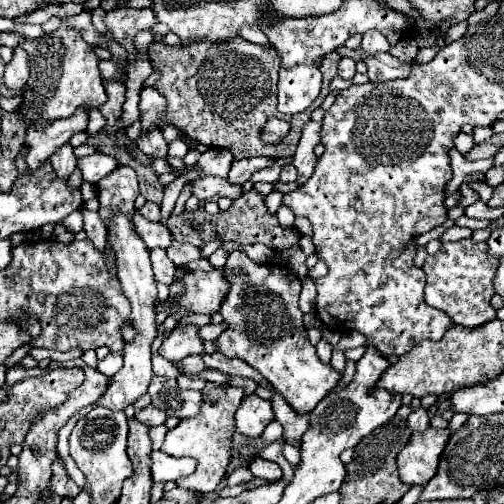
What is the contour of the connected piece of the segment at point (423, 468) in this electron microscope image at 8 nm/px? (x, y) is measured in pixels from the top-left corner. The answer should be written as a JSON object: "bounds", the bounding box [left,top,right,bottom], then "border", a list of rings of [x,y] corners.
{"bounds":[398,429,450,487],"border":[[[428,429],[426,433],[416,433],[410,443],[398,453],[398,475],[402,483],[410,487],[424,487],[436,473],[440,453],[450,437],[448,429]]]}

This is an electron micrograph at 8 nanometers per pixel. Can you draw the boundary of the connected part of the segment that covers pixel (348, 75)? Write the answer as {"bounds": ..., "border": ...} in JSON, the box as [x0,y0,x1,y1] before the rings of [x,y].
{"bounds":[338,57,356,79],"border":[[[342,57],[342,61],[338,63],[338,75],[342,79],[352,79],[356,75],[356,63],[348,57]]]}

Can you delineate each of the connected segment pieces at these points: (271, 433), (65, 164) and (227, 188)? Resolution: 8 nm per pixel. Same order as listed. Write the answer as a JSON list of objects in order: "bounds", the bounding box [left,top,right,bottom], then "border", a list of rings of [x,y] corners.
[{"bounds":[262,421,282,443],"border":[[[272,421],[272,423],[266,427],[266,431],[262,433],[262,439],[264,439],[266,443],[280,441],[280,439],[282,439],[282,425],[280,425],[278,421]]]},{"bounds":[50,143,76,177],"border":[[[66,143],[62,149],[58,149],[54,153],[54,159],[50,159],[50,163],[52,163],[52,169],[54,169],[56,175],[70,177],[72,171],[76,169],[76,155],[72,153],[70,143]]]},{"bounds":[192,177,242,201],"border":[[[202,177],[192,183],[192,195],[200,201],[216,201],[220,197],[236,199],[242,195],[242,187],[230,185],[226,179],[220,177]]]}]

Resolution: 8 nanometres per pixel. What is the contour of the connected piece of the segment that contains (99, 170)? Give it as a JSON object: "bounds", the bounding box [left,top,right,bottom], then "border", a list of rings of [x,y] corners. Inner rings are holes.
{"bounds":[78,153,118,183],"border":[[[94,153],[90,157],[78,159],[78,169],[82,171],[82,179],[88,183],[98,183],[102,177],[106,177],[116,167],[118,167],[118,161],[104,153]]]}

